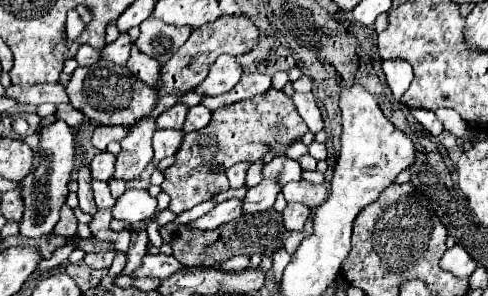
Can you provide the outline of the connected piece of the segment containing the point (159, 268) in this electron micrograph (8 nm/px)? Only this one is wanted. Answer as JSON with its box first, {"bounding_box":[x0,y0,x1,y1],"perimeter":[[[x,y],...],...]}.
{"bounding_box":[135,253,185,279],"perimeter":[[[147,253],[143,257],[143,265],[135,271],[135,277],[159,277],[159,279],[167,279],[173,273],[179,273],[181,269],[185,269],[173,255],[151,255]]]}

